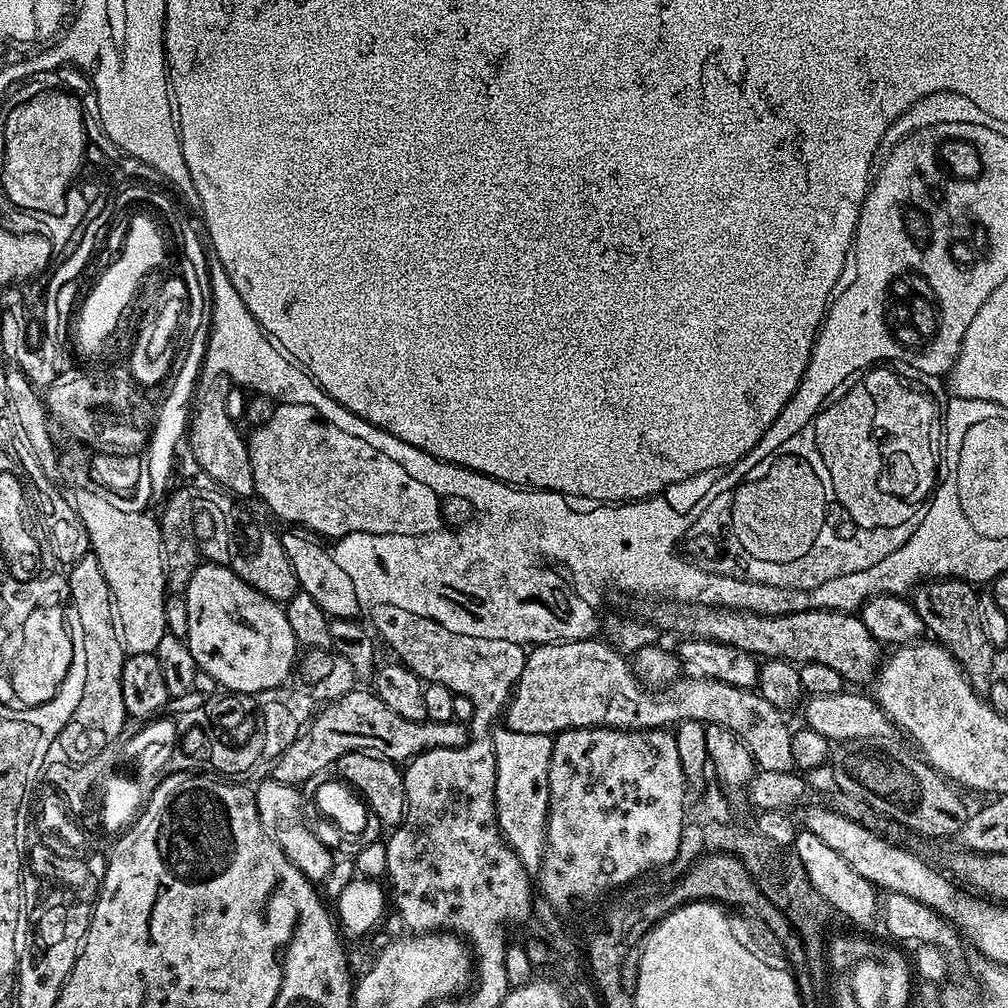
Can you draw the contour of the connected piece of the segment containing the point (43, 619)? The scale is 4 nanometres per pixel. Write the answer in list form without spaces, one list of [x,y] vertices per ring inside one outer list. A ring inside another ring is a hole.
[[[30,603],[30,610],[26,612],[26,642],[14,672],[14,686],[18,686],[16,692],[34,692],[36,696],[44,694],[42,700],[50,702],[50,694],[63,689],[68,672],[72,669],[74,656],[74,626],[68,615],[64,614],[64,607],[61,604],[34,606]]]

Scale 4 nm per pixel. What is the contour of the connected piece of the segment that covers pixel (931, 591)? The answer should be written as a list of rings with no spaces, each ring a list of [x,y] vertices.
[[[928,580],[911,593],[910,599],[922,618],[925,629],[933,632],[935,643],[940,644],[962,666],[975,692],[986,694],[994,679],[998,649],[982,631],[980,596],[977,589],[965,580]]]

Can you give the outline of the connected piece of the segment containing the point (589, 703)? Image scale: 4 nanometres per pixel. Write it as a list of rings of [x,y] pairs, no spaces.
[[[593,638],[589,640],[574,640],[562,641],[560,643],[543,642],[535,645],[525,655],[524,669],[518,678],[515,689],[506,705],[506,711],[502,716],[503,727],[518,734],[536,734],[555,737],[557,732],[565,732],[571,728],[626,728],[629,730],[664,730],[669,726],[677,726],[685,720],[698,720],[705,725],[717,724],[726,730],[730,730],[738,739],[746,745],[748,753],[752,755],[752,764],[755,765],[759,771],[793,771],[795,760],[794,750],[792,749],[792,734],[793,729],[788,728],[785,713],[779,712],[774,706],[770,706],[770,702],[766,702],[766,698],[760,696],[759,691],[751,688],[739,688],[738,686],[727,685],[726,682],[707,680],[701,676],[689,676],[687,678],[677,678],[667,685],[663,690],[649,690],[642,683],[639,676],[636,675],[629,657],[620,652],[617,652],[610,643],[605,642],[600,638]]]

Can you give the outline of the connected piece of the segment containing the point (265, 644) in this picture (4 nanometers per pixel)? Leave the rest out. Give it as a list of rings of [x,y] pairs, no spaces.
[[[200,563],[182,595],[186,602],[186,643],[190,654],[194,654],[197,669],[210,674],[221,689],[259,694],[280,687],[293,675],[298,664],[298,641],[294,638],[294,630],[290,630],[290,622],[286,618],[284,608],[277,601],[266,598],[266,594],[254,590],[254,586],[246,586],[246,582],[242,582],[242,578],[238,578],[238,574],[234,574],[231,567]]]

